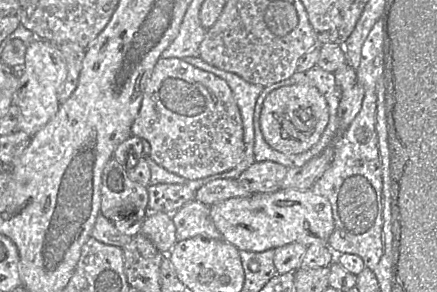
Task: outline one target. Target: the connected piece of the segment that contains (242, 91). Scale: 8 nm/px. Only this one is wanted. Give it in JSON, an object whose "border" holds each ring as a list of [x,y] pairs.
{"border":[[[217,68],[215,69],[215,75],[225,80],[232,91],[240,110],[244,129],[244,142],[248,147],[248,141],[254,140],[253,116],[256,116],[255,106],[264,87],[251,84],[236,74]]]}

